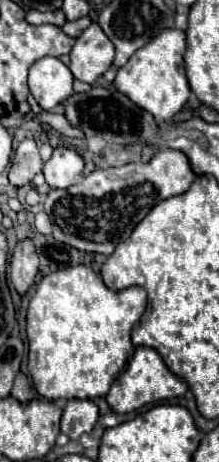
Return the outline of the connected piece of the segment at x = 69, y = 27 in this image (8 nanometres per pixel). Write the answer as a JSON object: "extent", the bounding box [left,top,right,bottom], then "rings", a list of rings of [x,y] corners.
{"extent":[63,16,91,38],"rings":[[[87,16],[87,18],[79,18],[79,20],[75,20],[75,22],[65,22],[63,32],[69,34],[71,38],[77,38],[89,24],[91,24],[91,18],[89,18],[89,16]]]}

